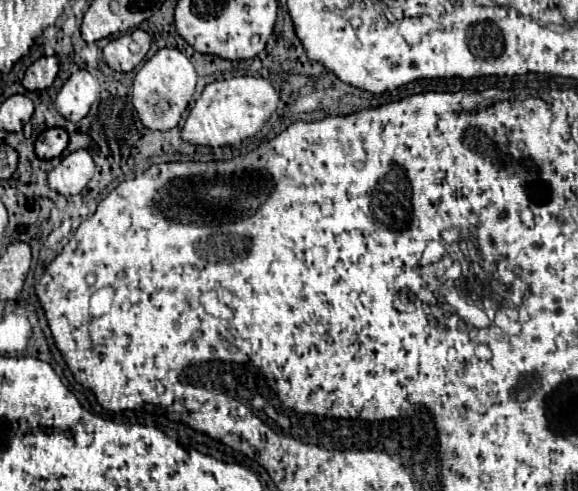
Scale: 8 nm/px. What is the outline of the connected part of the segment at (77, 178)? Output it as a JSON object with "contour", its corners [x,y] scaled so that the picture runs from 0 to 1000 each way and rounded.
{"contour":[[[135,303],[111,320],[100,340],[83,352],[83,377],[104,397],[135,397],[163,356],[163,328],[152,308]]]}

